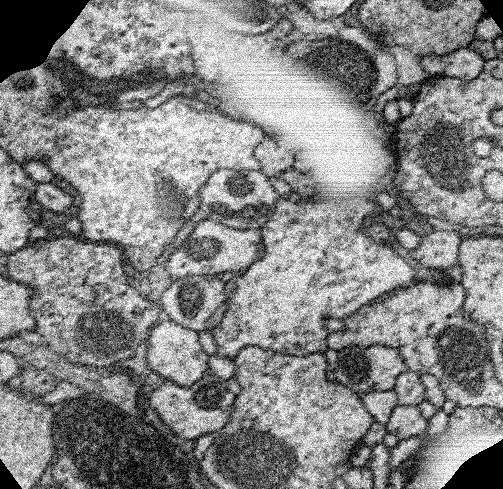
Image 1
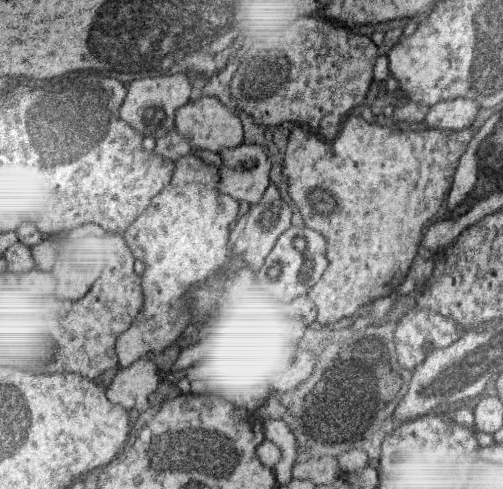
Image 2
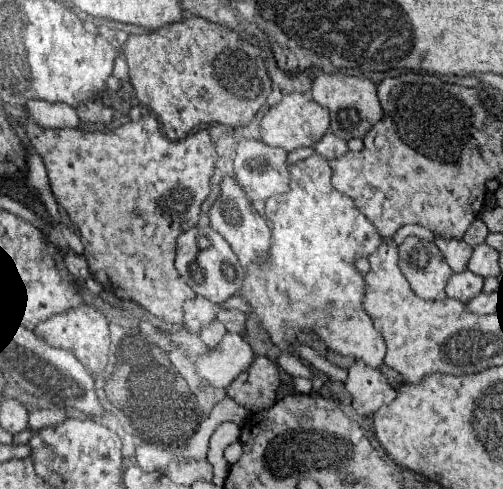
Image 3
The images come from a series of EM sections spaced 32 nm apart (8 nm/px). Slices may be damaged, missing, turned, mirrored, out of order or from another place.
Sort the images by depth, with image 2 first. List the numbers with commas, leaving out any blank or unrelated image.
2, 3, 1

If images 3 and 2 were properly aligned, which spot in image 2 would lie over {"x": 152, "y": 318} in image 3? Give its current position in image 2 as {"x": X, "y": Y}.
{"x": 350, "y": 318}

